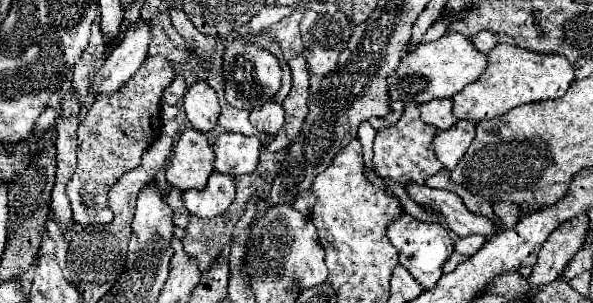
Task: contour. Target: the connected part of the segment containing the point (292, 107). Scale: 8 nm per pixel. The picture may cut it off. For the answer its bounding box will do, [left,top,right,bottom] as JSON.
[268,54,308,152]

